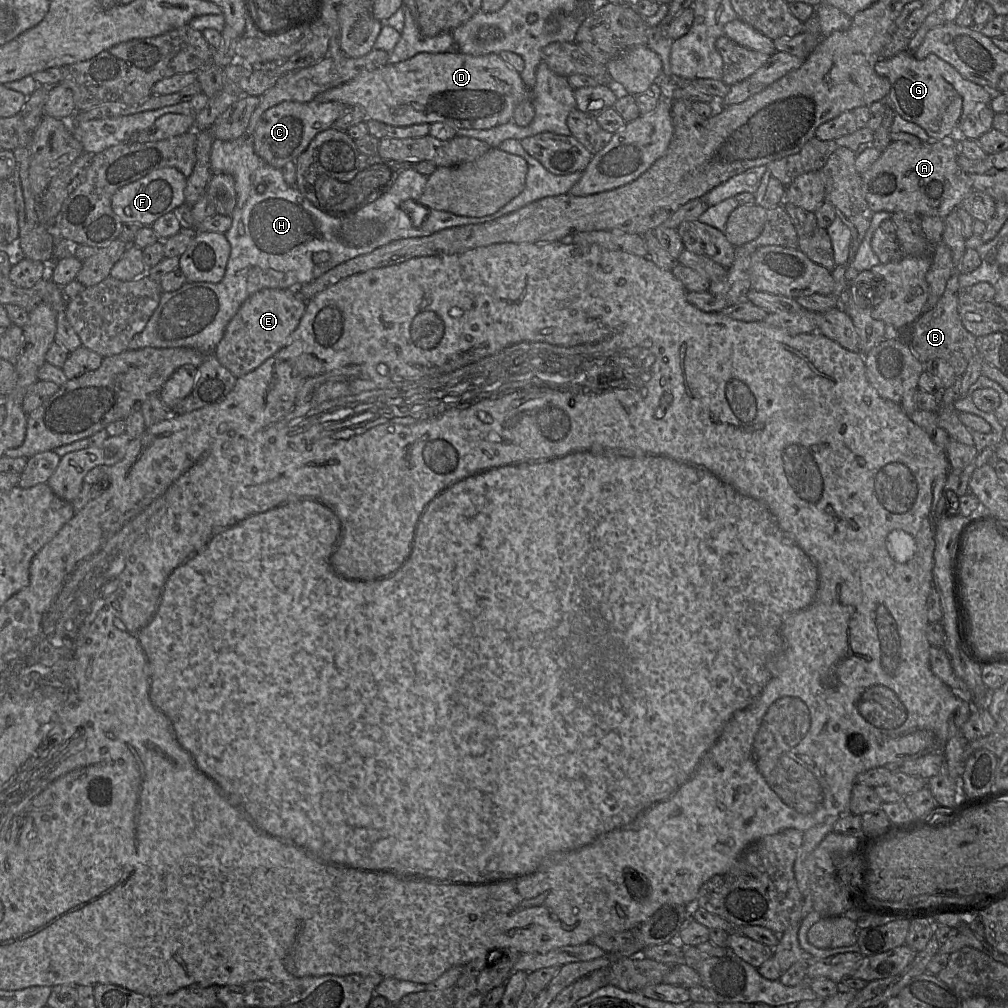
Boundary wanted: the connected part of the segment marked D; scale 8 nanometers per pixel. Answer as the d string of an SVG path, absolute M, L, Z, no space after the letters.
M450 51L446 53L419 53L412 58L398 62L395 64L386 64L380 68L372 71L367 71L359 74L354 79L343 83L339 86L330 88L326 91L319 93L313 100L319 102L337 101L343 105L355 105L360 107L367 119L377 120L391 126L411 126L414 124L432 124L434 122L442 122L457 129L489 129L498 125L502 125L512 121L516 107L524 100L530 99L530 89L524 84L520 73L513 70L509 65L504 63L497 54L486 54L481 56L472 56L463 54L458 51Z

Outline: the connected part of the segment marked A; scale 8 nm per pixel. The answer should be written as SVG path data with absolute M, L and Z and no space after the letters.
M954 137L919 145L891 141L871 167L861 174L862 189L869 208L874 213L905 212L944 220L974 190L972 181L957 163L958 153Z

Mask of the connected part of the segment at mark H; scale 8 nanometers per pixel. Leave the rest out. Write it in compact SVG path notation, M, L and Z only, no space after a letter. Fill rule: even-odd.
M245 133L232 141L214 139L210 158L212 172L232 175L235 180L237 193L236 207L231 214L232 224L224 234L231 247L224 277L218 283L186 281L178 290L162 292L158 307L155 309L143 331L131 340L128 350L138 350L147 347L184 347L195 349L202 354L214 353L215 347L223 337L226 326L241 305L247 298L262 289L297 288L302 284L317 279L323 273L347 260L370 253L376 248L395 240L430 236L451 227L492 221L544 197L567 194L582 176L582 171L576 171L567 175L551 173L537 159L523 149L520 141L512 138L503 141L498 148L507 153L522 157L528 165L528 172L523 191L491 215L468 217L443 210L427 209L418 204L418 202L424 191L428 176L413 169L408 169L400 172L391 188L373 202L370 202L349 216L335 217L316 208L296 187L289 186L285 182L281 169L272 167L261 159L255 152L253 135ZM320 251L328 252L330 259L323 264L316 265L312 257L316 252Z

